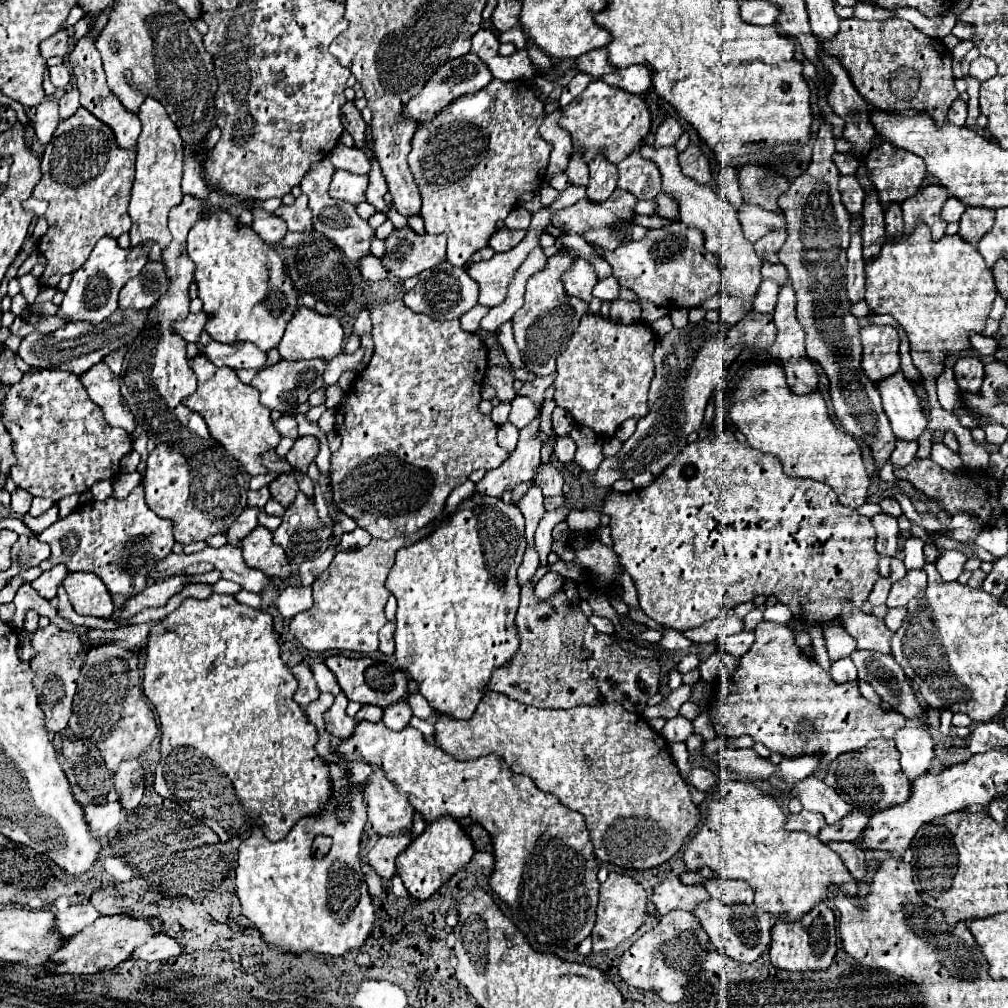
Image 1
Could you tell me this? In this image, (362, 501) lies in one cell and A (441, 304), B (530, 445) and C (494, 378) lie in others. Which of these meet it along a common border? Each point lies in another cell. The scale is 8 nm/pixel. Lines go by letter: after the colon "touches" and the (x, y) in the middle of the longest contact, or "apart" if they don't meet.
A: touches (426, 314)
B: touches (498, 465)
C: touches (484, 375)

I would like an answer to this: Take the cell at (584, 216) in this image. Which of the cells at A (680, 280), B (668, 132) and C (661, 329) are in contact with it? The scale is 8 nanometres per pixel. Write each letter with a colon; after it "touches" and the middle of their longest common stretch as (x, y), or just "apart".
A: touches (616, 248)
B: apart
C: apart

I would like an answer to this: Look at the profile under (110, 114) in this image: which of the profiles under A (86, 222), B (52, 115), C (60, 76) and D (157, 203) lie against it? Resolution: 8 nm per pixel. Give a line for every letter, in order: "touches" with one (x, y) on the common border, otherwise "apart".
A: touches (108, 126)
B: apart
C: touches (71, 73)
D: touches (139, 132)

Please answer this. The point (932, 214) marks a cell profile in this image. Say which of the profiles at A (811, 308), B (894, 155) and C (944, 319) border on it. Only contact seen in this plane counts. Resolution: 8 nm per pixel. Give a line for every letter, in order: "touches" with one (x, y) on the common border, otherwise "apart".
A: apart
B: touches (913, 194)
C: touches (928, 228)

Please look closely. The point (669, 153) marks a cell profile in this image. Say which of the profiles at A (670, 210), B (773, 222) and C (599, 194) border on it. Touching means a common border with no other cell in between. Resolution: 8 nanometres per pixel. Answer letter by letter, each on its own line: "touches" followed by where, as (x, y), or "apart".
A: touches (674, 202)
B: touches (744, 234)
C: apart

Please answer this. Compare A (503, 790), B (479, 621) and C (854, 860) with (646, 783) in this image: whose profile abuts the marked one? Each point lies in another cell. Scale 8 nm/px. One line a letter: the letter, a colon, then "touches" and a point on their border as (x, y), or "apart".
A: touches (534, 784)
B: touches (463, 718)
C: apart

